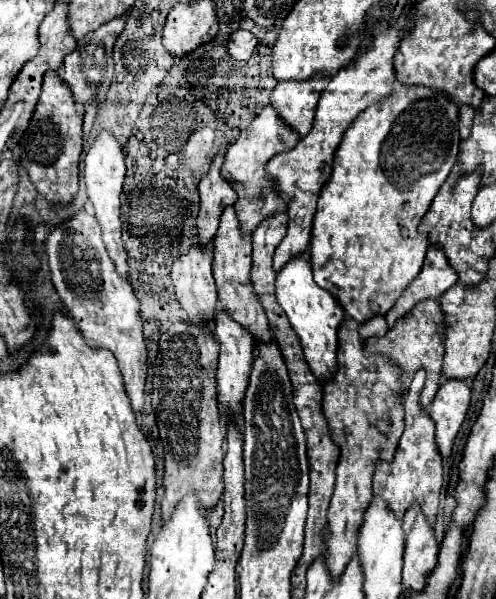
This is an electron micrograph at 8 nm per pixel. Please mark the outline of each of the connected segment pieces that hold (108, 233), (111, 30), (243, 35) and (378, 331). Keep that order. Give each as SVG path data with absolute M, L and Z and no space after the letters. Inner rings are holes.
M102 131L94 139L92 147L88 149L88 153L84 157L84 181L86 181L88 197L96 211L96 219L102 227L102 241L108 249L108 255L112 257L120 275L124 275L128 279L126 251L124 251L122 239L120 239L120 193L122 193L122 185L124 185L124 175L126 175L126 165L124 165L122 145L116 141L116 137L110 131Z
M118 17L118 19L112 19L104 25L100 25L96 31L84 35L78 41L76 49L66 55L66 59L64 59L64 81L70 85L72 95L74 95L78 105L86 105L90 101L100 103L104 99L104 93L108 91L108 85L112 81L112 75L114 75L112 47L114 47L116 37L124 29L124 21L126 21L126 17Z
M238 29L228 37L228 45L226 47L228 47L228 53L232 55L232 59L244 61L244 59L252 57L256 45L258 45L256 35L252 35L246 29Z
M374 315L370 321L366 321L362 327L360 327L360 335L364 337L364 339L368 339L368 337L380 337L380 335L384 335L388 331L388 325L386 325L386 317L384 315Z

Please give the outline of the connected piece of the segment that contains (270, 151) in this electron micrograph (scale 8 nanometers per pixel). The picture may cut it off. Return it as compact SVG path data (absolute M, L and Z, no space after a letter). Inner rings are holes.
M266 105L252 119L252 123L240 133L236 143L232 143L228 147L228 153L226 153L224 165L222 165L222 173L228 181L232 181L234 189L238 193L238 201L234 205L236 205L236 213L240 217L240 225L244 229L244 233L252 233L264 217L278 213L278 211L286 211L286 203L276 193L276 183L268 175L266 163L278 151L292 149L292 145L296 145L298 139L300 139L300 135L288 123L284 123L284 119L278 115L278 111L272 105Z

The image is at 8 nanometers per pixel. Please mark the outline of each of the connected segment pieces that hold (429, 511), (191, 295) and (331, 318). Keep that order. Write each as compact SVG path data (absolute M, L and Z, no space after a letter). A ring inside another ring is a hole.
M418 369L404 397L404 407L406 407L404 433L400 437L392 461L378 461L372 485L374 485L374 495L384 497L388 505L396 509L398 517L402 517L412 507L412 501L418 501L428 521L434 523L438 513L438 495L442 487L442 455L434 439L434 421L428 415L428 411L420 407L420 393L422 393L424 379L426 379L426 371Z
M190 245L188 251L184 255L180 255L174 265L172 265L172 281L174 281L174 289L176 289L176 297L182 305L182 309L188 313L188 319L198 321L212 321L212 313L216 313L216 285L214 285L214 277L212 277L212 251L210 245Z
M308 253L294 255L292 261L288 261L282 267L282 271L276 277L276 299L278 299L278 305L284 309L284 313L288 315L292 329L300 337L304 357L306 357L312 373L322 381L332 379L332 375L338 369L338 363L336 363L338 337L336 337L336 333L346 315L344 315L344 309L340 307L338 299L330 291L316 285L314 277L312 277L312 263L310 263Z

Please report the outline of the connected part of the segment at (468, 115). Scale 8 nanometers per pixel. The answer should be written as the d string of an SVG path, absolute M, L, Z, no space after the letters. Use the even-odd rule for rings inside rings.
M470 105L460 106L460 115L458 122L458 131L462 140L467 139L471 134L471 128L473 124L473 118L477 112L477 109Z

